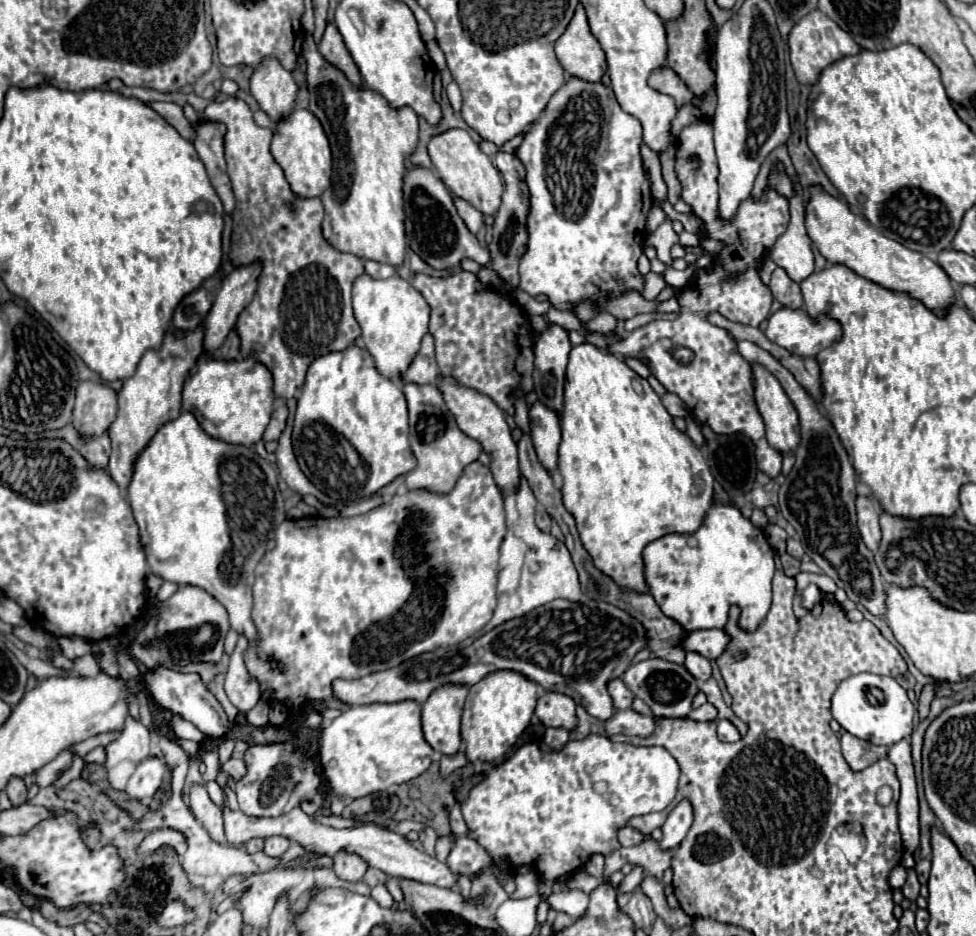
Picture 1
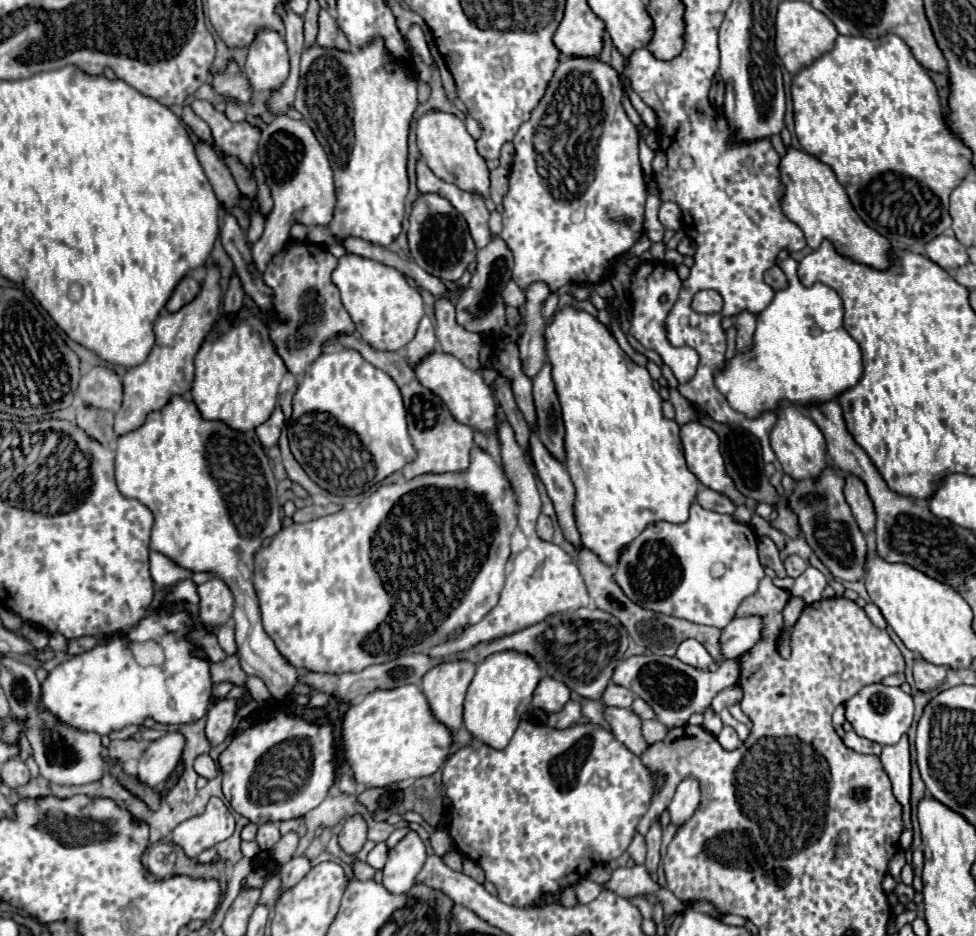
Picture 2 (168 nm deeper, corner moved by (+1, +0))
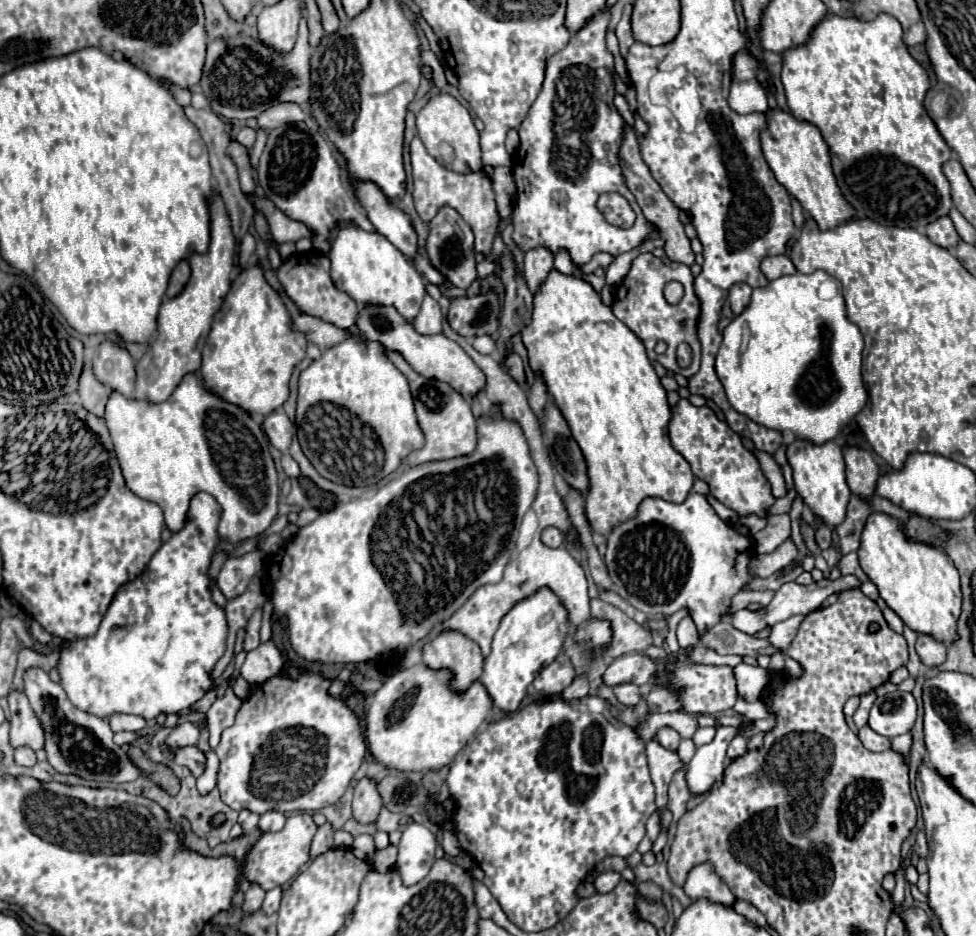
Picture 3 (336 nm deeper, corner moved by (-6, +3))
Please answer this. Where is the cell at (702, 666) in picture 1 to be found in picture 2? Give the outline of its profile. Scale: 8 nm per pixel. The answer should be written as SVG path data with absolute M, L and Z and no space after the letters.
M686 639L680 647L678 647L678 653L676 657L696 669L708 669L714 661L712 657L708 657L708 651L704 649L704 645L700 645L698 641L694 639Z

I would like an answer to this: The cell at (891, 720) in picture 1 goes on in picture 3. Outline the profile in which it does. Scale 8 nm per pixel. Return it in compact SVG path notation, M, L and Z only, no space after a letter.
M891 692L879 696L869 714L869 726L887 738L907 734L917 718L917 702L911 692Z

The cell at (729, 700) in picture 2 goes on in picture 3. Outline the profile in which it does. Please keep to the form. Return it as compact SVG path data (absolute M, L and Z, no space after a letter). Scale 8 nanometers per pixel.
M743 662L736 665L733 671L739 696L745 696L749 702L759 699L771 679L767 669Z

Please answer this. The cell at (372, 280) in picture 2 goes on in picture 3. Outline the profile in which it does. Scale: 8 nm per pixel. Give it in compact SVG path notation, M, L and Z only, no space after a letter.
M357 224L345 226L333 238L329 252L331 280L343 292L347 292L357 304L381 304L395 306L409 322L419 314L419 306L425 294L425 282L411 266L411 262L379 232L367 232Z

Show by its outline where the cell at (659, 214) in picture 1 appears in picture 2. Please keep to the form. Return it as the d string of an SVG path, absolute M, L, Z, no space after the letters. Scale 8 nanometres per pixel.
M664 201L660 207L660 223L664 225L664 229L680 229L682 227L682 213L680 207L672 201Z

